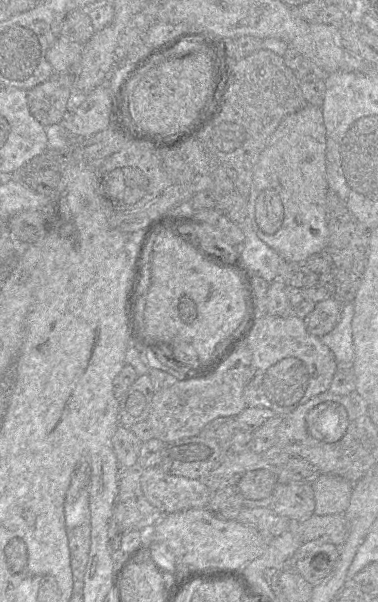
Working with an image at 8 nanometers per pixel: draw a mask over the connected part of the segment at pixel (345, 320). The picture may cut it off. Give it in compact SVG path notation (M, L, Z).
M343 304L341 316L337 325L328 334L320 337L321 342L330 349L339 365L352 365L354 358L351 331L353 314L353 304Z

